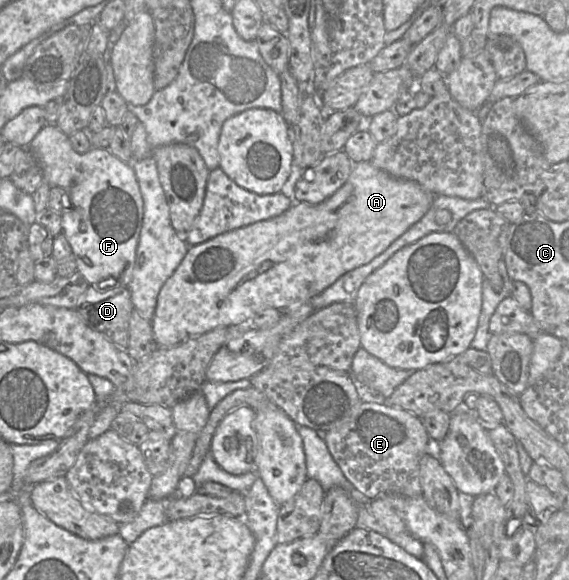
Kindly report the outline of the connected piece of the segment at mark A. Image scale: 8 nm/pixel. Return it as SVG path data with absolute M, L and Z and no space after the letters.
M371 161L353 163L352 172L346 183L324 202L310 204L294 201L293 205L287 211L276 217L234 229L217 235L203 243L189 246L182 262L166 280L158 294L155 312L151 321L154 339L158 347L175 346L189 338L202 335L218 327L247 325L256 313L267 308L276 308L283 311L295 309L310 302L313 297L322 293L341 276L353 269L368 264L384 252L396 239L402 236L426 214L435 197L436 195L427 191L418 183L394 177L386 171L377 168Z

